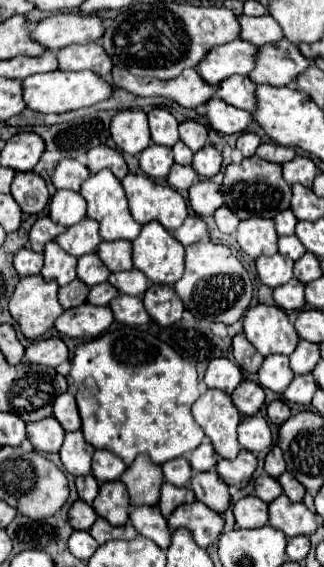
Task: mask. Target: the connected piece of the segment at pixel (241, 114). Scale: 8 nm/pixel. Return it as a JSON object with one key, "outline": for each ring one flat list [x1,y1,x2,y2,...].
{"outline":[[216,96,206,102,206,110,208,110,210,126,216,132,222,132,222,134,246,132,246,130,250,130,252,124,256,124,256,120,252,120,252,114,250,112,232,108,230,104,224,104]]}

